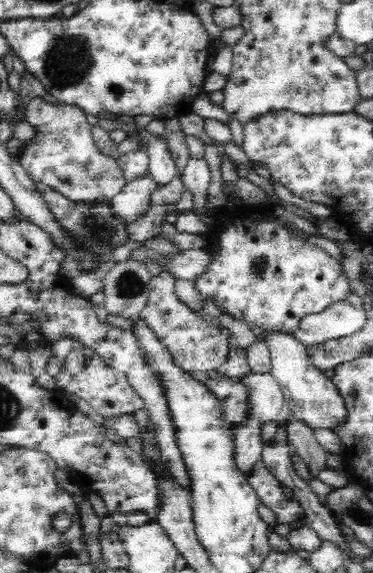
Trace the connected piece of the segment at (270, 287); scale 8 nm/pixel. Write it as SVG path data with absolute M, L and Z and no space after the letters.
M227 203L223 213L219 215L219 221L215 223L219 225L215 235L213 231L204 233L207 242L201 247L201 251L209 255L209 263L205 265L203 273L193 279L195 291L199 291L205 301L213 299L225 315L246 325L253 332L256 341L265 342L273 333L291 335L299 327L301 319L321 313L323 309L329 308L329 305L346 302L347 297L353 294L351 281L339 260L331 256L329 251L325 253L325 249L321 249L319 244L311 243L309 234L305 234L295 225L291 227L291 223L281 215L265 215L265 207L262 207L262 204Z

